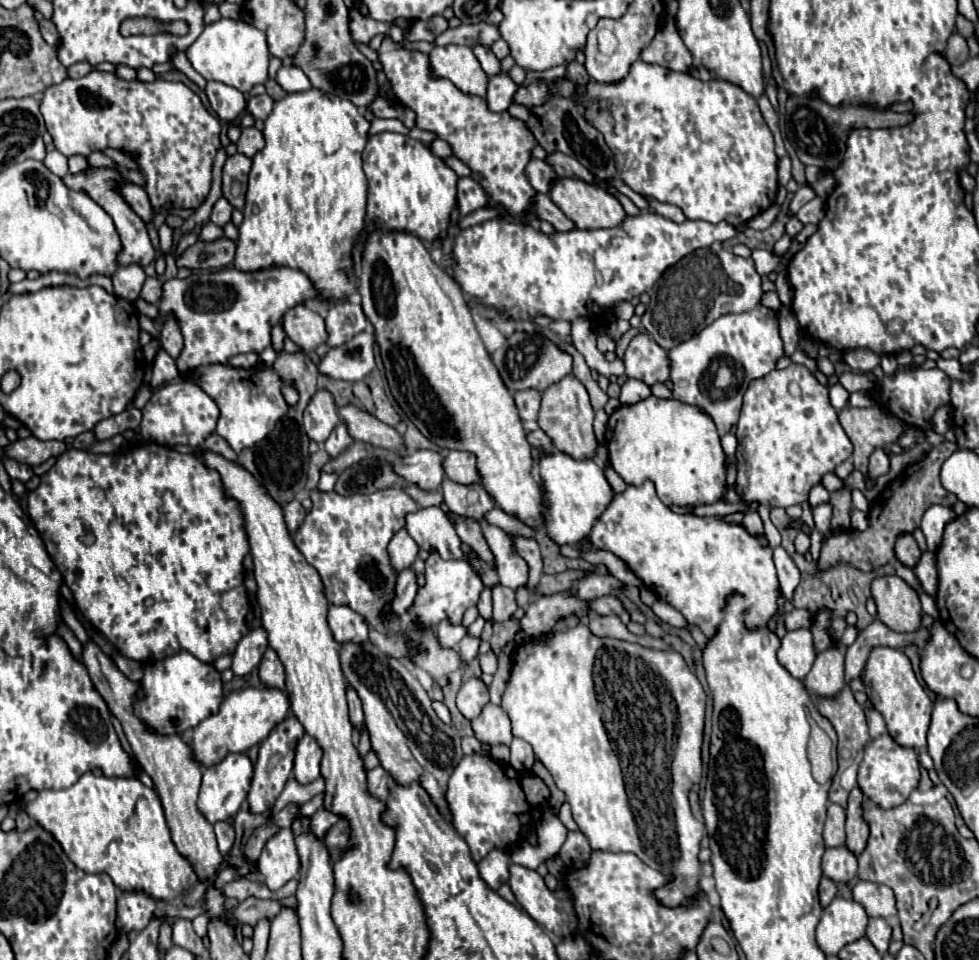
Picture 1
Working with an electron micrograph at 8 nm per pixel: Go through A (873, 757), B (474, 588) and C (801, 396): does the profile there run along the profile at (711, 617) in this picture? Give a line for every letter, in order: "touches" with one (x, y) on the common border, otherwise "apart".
A: apart
B: apart
C: touches (767, 542)

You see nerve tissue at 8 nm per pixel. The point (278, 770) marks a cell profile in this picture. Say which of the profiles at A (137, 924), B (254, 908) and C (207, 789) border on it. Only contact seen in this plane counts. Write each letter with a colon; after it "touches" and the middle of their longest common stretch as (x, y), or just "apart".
A: apart
B: apart
C: touches (251, 778)

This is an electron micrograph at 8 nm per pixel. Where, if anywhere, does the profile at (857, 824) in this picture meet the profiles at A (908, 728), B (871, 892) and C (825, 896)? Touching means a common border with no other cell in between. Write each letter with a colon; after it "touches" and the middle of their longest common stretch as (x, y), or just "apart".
A: apart
B: apart
C: apart

